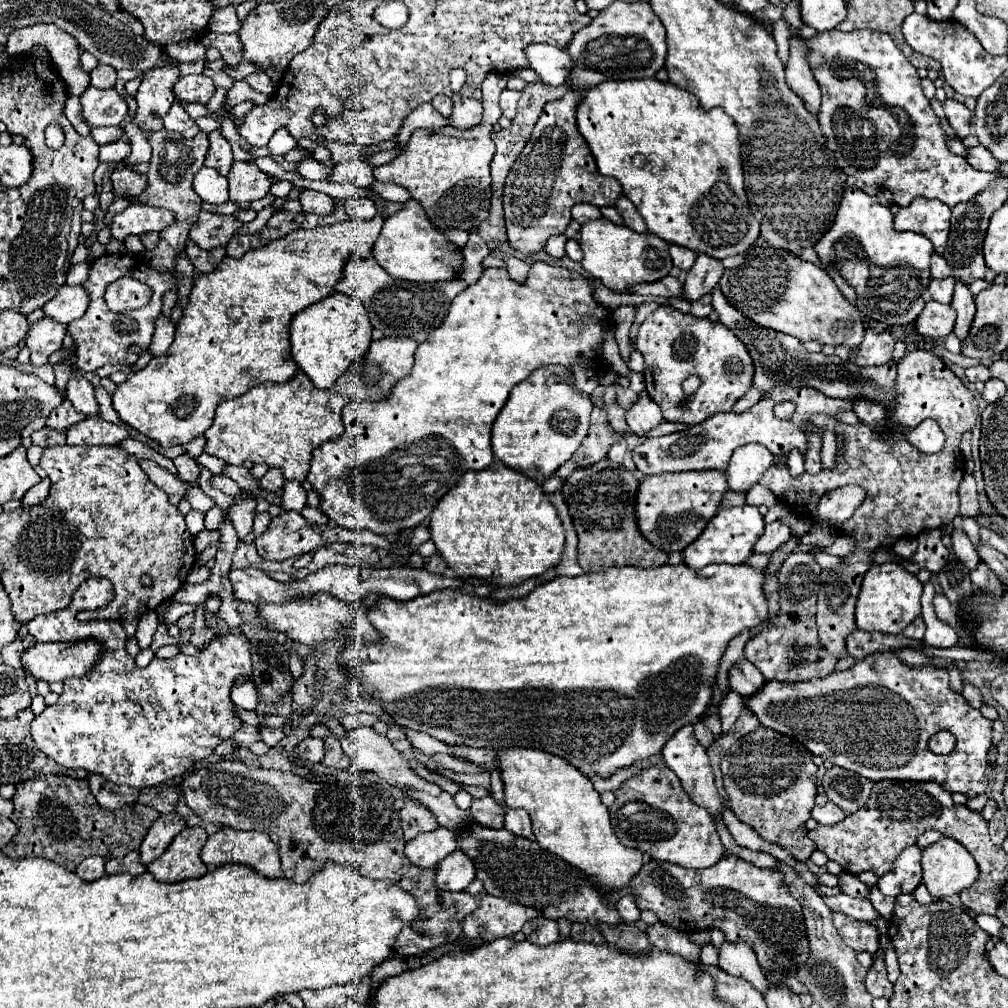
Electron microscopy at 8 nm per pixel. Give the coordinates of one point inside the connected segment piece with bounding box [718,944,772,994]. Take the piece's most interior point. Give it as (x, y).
(739, 959)

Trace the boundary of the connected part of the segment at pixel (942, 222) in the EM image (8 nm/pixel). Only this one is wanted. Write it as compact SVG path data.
M916 198L912 204L900 208L894 218L894 228L928 236L934 244L934 252L942 254L950 232L950 214L952 208L940 200Z

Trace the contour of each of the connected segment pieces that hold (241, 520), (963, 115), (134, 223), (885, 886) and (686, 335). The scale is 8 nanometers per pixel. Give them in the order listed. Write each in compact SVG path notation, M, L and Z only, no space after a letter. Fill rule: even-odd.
M244 498L238 500L232 508L230 508L230 520L236 528L238 538L242 540L244 536L248 536L252 532L252 524L254 524L254 516L256 516L256 500L254 498Z
M954 98L944 100L944 112L946 112L946 118L950 120L952 128L956 130L956 134L960 138L966 138L970 134L970 118L972 118L972 112L962 102L958 102Z
M128 206L124 212L116 214L112 220L112 236L116 240L124 240L130 234L146 234L146 232L160 232L172 224L172 212L164 208L150 208L150 206Z
M918 846L906 848L894 862L894 868L878 878L878 888L884 896L910 894L922 882L922 850Z
M660 306L640 324L636 348L644 354L644 362L646 362L646 370L644 370L646 392L660 406L664 420L668 420L668 422L698 424L698 422L706 420L708 416L714 416L716 412L730 412L732 406L736 404L736 400L752 388L752 380L754 380L752 358L748 356L748 350L744 348L744 344L740 344L740 340L734 336L734 332L728 326L724 326L722 322L710 322L708 318L684 314L672 306ZM692 374L700 376L700 386L692 396L688 396L688 404L686 404L686 394L682 390L682 382ZM680 404L686 404L686 410L678 410Z

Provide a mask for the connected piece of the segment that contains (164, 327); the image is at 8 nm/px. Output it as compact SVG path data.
M160 316L156 320L156 332L154 332L154 338L152 338L152 344L148 348L150 356L160 356L160 354L166 354L170 344L174 342L174 324L170 322L170 318L164 318Z

